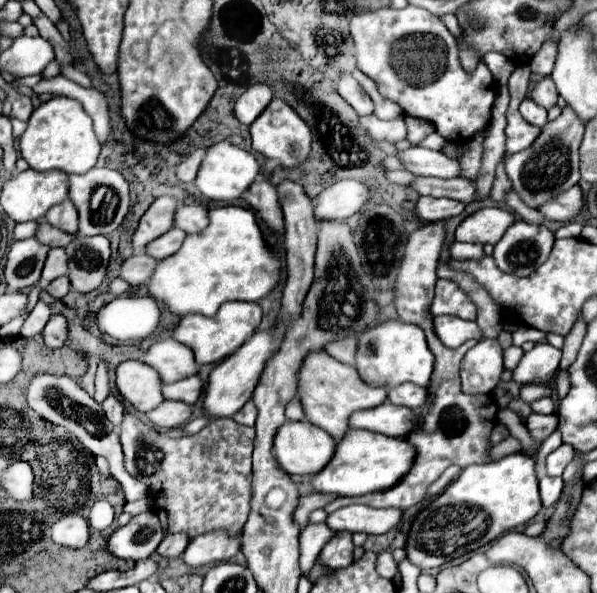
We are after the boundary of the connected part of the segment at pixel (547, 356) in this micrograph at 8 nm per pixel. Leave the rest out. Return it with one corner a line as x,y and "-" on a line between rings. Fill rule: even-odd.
538,342
530,352
522,356
520,364
514,370
512,380
518,384
546,384
556,374
560,356
562,350
546,342

